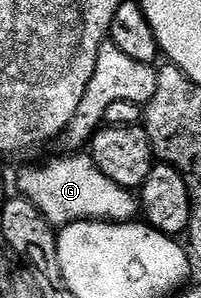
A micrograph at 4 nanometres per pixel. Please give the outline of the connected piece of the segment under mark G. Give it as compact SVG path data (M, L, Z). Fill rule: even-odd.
M65 155L62 161L53 161L43 169L31 169L18 179L22 194L33 202L50 225L64 227L75 221L107 221L129 223L138 216L139 201L130 190L116 185L93 162L89 155ZM85 156L85 157L81 157Z

